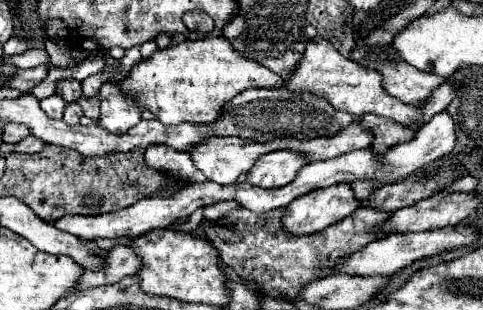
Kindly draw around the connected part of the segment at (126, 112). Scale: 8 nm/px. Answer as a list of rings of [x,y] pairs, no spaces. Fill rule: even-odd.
[[[103,84],[99,90],[101,118],[99,126],[111,134],[125,134],[141,122],[141,110],[133,100],[127,100],[115,84]]]

